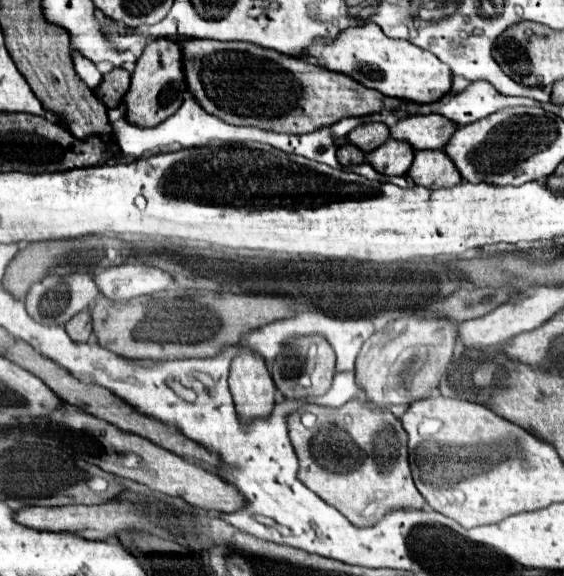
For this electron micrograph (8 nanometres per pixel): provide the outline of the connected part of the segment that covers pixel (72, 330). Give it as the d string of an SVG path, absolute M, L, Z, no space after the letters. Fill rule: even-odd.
M89 311L85 313L77 313L69 323L65 323L65 331L71 337L71 341L75 343L87 343L91 337L91 319L89 319Z

